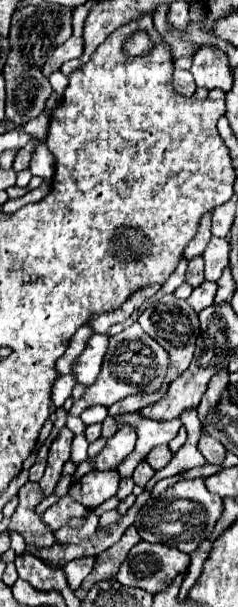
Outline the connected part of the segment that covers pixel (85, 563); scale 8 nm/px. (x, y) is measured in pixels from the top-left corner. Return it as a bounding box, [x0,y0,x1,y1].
[62,557,94,591]

